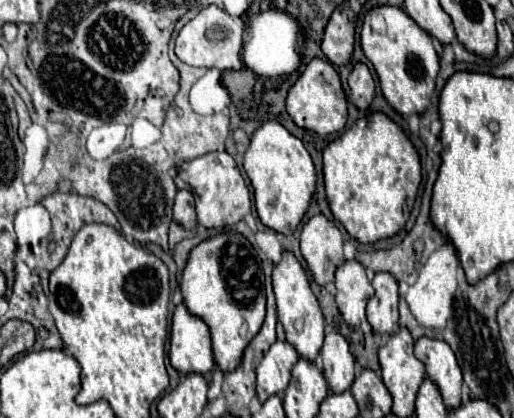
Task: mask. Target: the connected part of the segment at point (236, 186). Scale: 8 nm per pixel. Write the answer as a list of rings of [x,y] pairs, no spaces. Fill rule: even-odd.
[[[216,151],[216,153],[208,153],[208,155],[192,159],[186,165],[186,169],[180,169],[176,175],[178,189],[186,189],[186,183],[192,187],[194,195],[198,197],[198,199],[194,199],[196,215],[198,215],[198,223],[204,225],[206,229],[222,229],[222,227],[236,225],[252,209],[250,191],[234,163],[234,159],[226,151]]]

